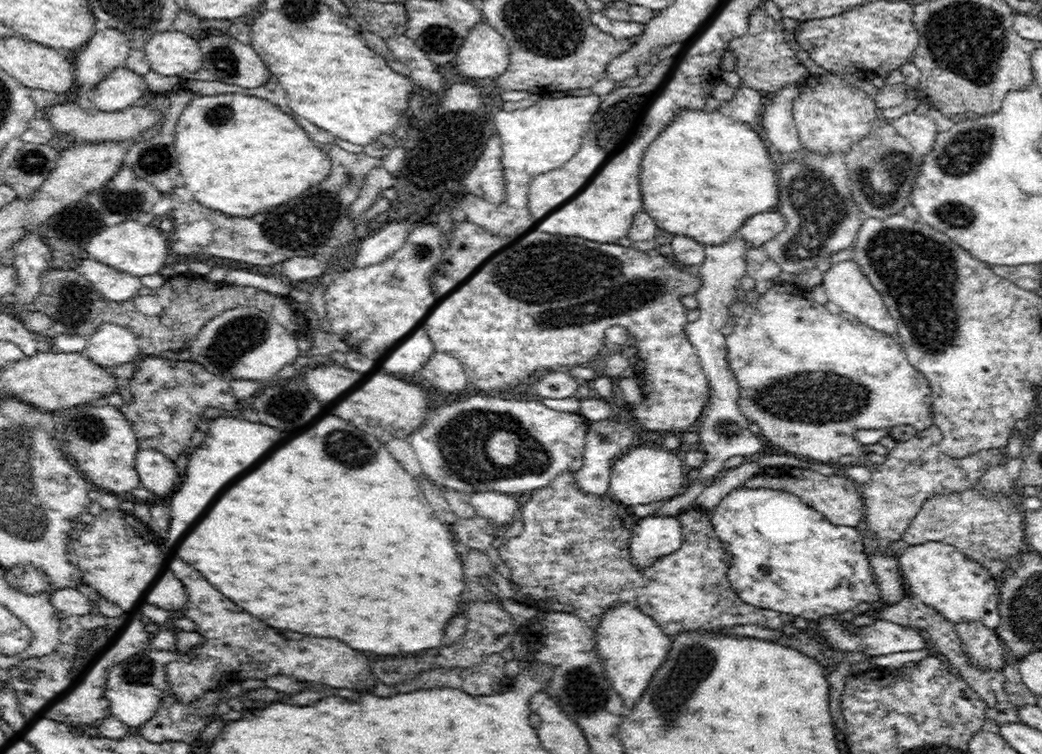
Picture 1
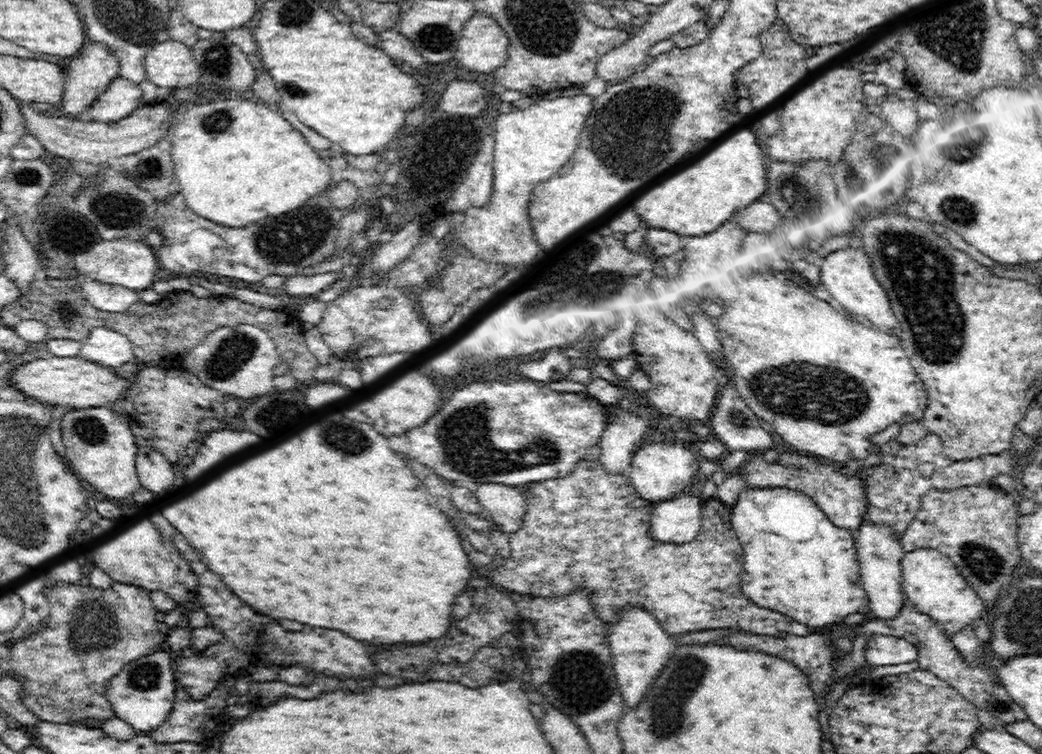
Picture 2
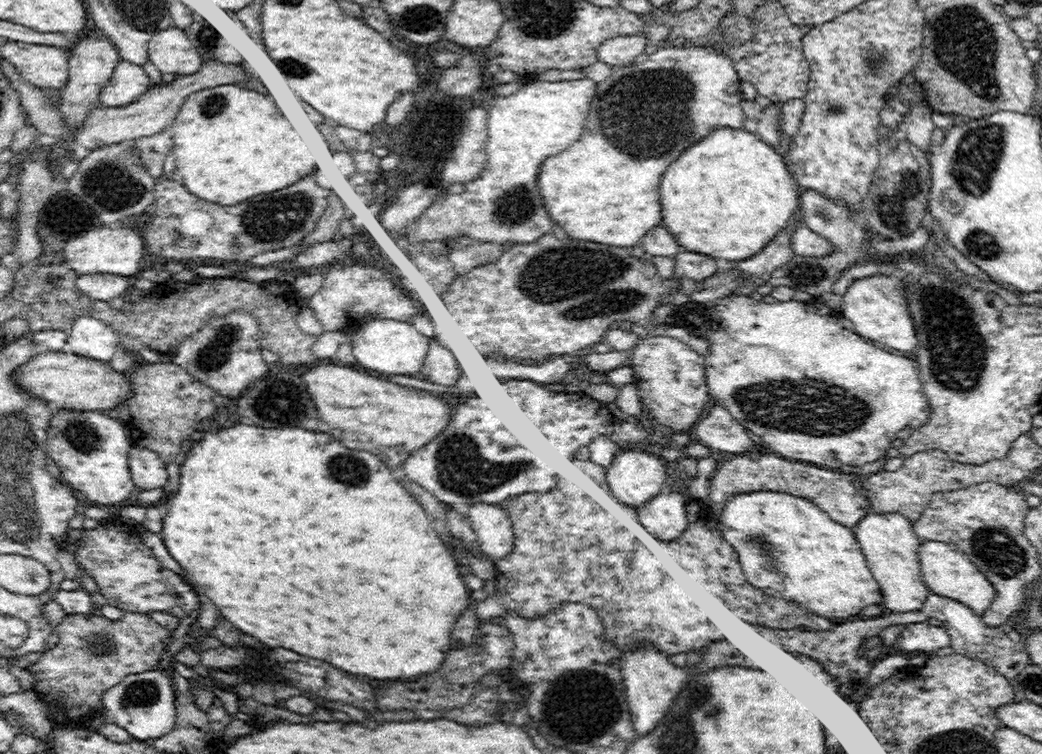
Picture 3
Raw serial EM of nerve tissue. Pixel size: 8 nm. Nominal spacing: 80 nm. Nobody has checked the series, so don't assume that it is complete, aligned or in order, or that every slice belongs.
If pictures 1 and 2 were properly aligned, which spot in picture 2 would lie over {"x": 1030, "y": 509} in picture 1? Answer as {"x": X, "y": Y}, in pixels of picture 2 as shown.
{"x": 1027, "y": 517}

